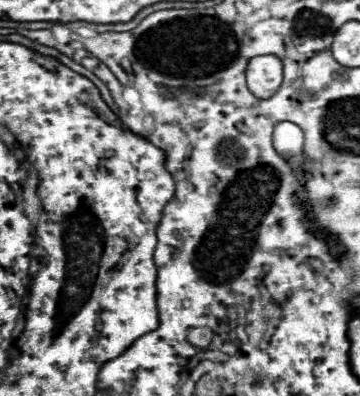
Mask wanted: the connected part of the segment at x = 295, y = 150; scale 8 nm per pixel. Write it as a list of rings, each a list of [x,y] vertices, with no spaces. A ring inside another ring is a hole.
[[[279,123],[273,133],[273,147],[275,151],[293,165],[297,173],[305,171],[305,149],[303,149],[303,131],[295,123]]]

